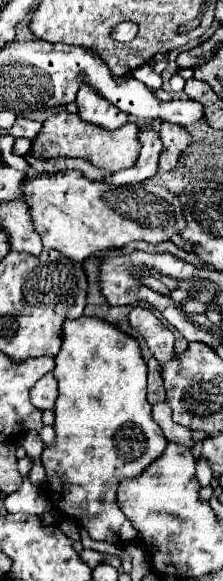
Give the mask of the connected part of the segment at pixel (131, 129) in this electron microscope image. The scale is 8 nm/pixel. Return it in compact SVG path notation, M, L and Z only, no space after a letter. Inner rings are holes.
M62 110L44 120L42 130L34 138L30 152L34 152L36 156L46 156L46 158L58 158L58 156L84 158L96 164L98 168L104 168L108 174L114 174L122 168L130 168L140 156L142 144L138 140L138 134L140 134L140 126L136 122L126 122L118 130L106 130L102 126L82 120L78 114Z

